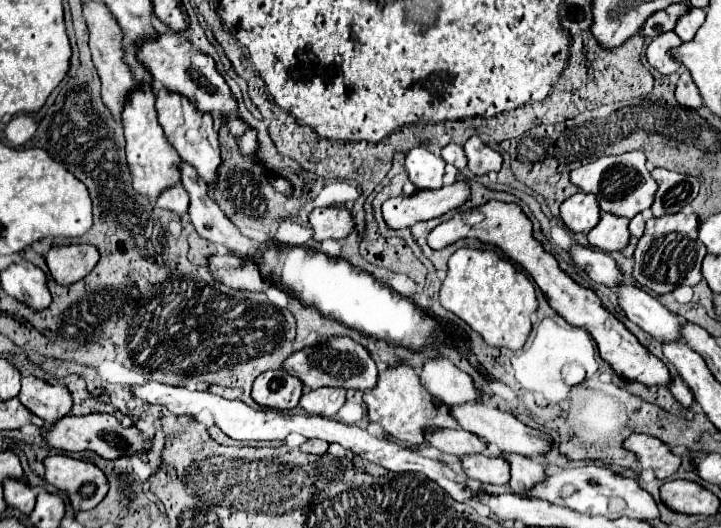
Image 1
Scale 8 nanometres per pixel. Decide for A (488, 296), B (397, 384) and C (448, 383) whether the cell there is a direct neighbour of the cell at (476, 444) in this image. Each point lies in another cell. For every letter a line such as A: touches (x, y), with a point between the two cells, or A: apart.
A: apart
B: touches (437, 427)
C: apart

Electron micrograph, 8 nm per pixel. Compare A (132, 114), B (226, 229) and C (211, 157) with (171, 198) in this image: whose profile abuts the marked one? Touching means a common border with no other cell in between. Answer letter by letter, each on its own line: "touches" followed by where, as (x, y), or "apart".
A: touches (166, 187)
B: touches (187, 195)
C: apart

